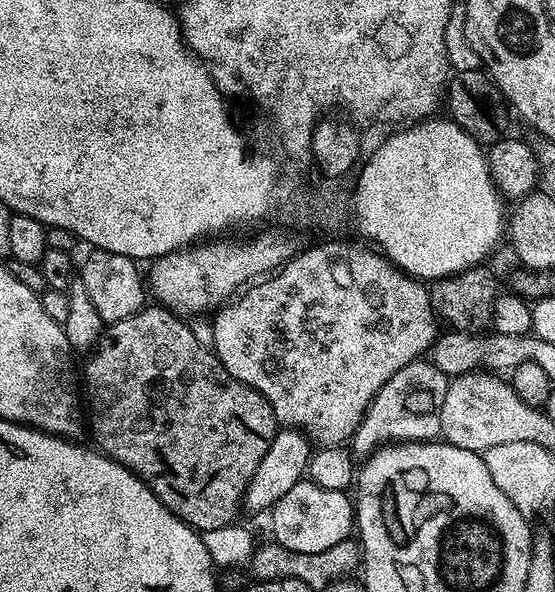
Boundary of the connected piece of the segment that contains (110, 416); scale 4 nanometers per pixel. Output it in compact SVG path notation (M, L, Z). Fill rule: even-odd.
M150 304L140 312L128 316L128 320L109 323L88 354L90 359L86 362L84 402L88 407L88 434L90 430L91 436L94 437L92 439L93 445L101 450L106 457L116 460L124 468L131 470L141 482L148 484L148 488L152 488L156 497L177 518L184 520L195 530L203 532L208 529L224 528L236 522L238 506L240 510L246 497L248 484L252 480L256 468L260 468L260 460L264 460L264 452L268 452L274 435L280 429L280 423L278 417L272 412L268 400L264 400L264 396L260 396L260 392L256 392L248 384L232 377L228 368L224 368L224 364L220 364L218 355L214 353L213 349L201 345L200 340L196 340L190 325L185 321L182 323L178 318L181 317L175 311L163 308L158 304Z

